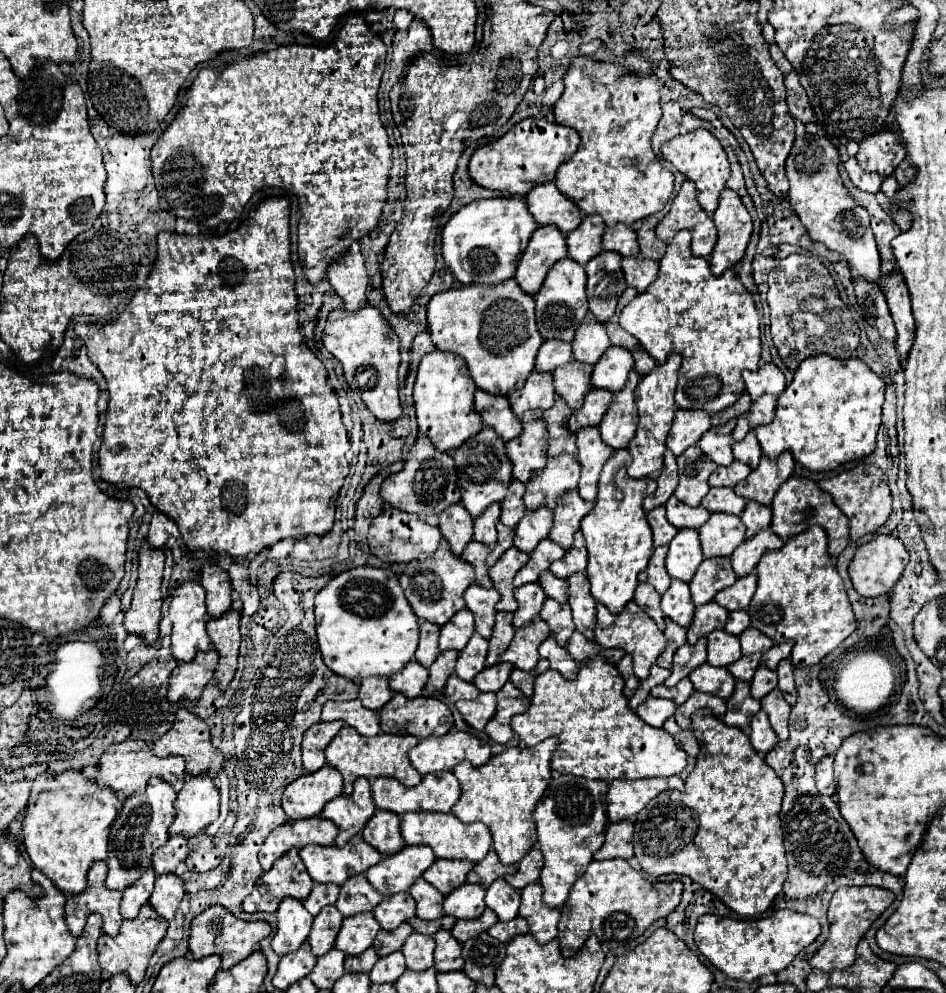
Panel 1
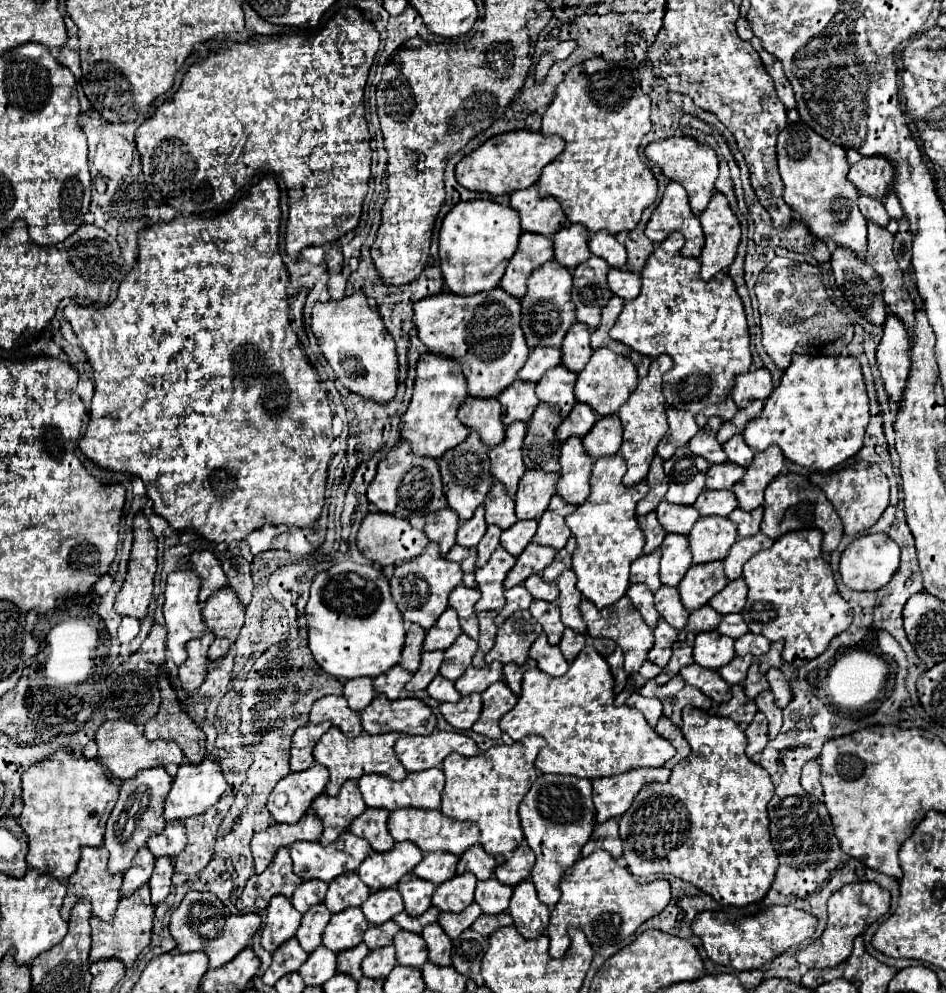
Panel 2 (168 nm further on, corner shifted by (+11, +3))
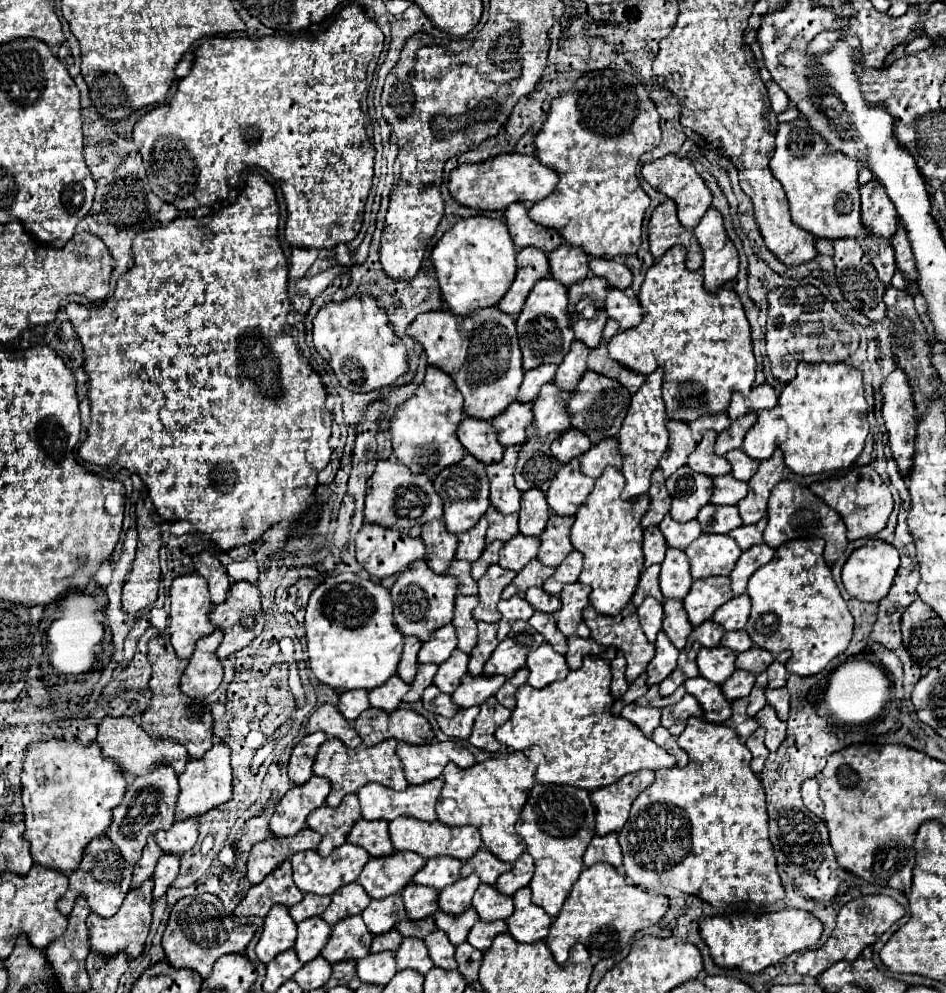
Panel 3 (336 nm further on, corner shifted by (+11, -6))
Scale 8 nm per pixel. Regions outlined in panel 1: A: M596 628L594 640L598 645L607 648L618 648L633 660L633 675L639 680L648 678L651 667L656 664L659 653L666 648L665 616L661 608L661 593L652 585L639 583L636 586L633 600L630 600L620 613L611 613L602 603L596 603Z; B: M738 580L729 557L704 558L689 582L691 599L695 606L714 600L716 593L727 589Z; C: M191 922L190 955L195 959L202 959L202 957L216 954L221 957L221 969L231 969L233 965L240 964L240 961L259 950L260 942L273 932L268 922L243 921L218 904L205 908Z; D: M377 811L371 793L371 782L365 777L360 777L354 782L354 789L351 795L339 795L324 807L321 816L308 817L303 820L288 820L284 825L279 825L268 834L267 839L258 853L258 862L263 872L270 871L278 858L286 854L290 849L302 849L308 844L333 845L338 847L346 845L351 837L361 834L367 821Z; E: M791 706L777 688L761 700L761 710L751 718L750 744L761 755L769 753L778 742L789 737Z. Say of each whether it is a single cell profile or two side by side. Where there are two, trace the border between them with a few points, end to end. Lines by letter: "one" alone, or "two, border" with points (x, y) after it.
A: two, border (632, 600), (648, 615), (662, 630)
B: one
C: one
D: two, border (321, 816), (329, 819), (336, 826), (338, 832), (334, 840), (335, 843)
E: two, border (761, 709), (767, 716), (771, 728), (779, 741)

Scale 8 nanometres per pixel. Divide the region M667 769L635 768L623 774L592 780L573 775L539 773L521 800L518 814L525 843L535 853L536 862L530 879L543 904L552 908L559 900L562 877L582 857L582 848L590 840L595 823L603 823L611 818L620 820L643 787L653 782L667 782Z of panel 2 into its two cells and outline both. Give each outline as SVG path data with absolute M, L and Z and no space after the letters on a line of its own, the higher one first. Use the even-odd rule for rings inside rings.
M668 767L635 768L623 774L592 779L596 823L603 823L611 818L620 820L643 787L653 782L667 782L667 769Z
M539 773L533 781L531 789L521 800L518 814L525 843L533 850L536 857L530 879L533 881L539 900L552 908L561 896L560 882L565 871L582 857L582 848L590 840L596 823L596 810L592 799L592 780L573 775Z

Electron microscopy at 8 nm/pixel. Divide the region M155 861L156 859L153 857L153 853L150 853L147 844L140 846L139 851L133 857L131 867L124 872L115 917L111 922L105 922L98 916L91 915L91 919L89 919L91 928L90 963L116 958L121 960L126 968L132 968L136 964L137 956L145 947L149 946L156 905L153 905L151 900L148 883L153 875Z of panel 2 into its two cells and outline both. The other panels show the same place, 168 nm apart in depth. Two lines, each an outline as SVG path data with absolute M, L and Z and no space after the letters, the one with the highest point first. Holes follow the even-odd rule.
M147 844L140 846L139 851L133 857L131 867L127 872L124 872L120 897L130 897L130 894L133 894L139 886L149 883L149 879L153 875L155 861L156 859L153 857L153 853L150 853Z
M148 884L139 886L130 897L120 897L115 917L111 922L105 922L98 916L91 915L89 925L91 928L90 963L116 958L121 960L126 968L136 964L137 956L150 944L154 913L156 905L151 900Z

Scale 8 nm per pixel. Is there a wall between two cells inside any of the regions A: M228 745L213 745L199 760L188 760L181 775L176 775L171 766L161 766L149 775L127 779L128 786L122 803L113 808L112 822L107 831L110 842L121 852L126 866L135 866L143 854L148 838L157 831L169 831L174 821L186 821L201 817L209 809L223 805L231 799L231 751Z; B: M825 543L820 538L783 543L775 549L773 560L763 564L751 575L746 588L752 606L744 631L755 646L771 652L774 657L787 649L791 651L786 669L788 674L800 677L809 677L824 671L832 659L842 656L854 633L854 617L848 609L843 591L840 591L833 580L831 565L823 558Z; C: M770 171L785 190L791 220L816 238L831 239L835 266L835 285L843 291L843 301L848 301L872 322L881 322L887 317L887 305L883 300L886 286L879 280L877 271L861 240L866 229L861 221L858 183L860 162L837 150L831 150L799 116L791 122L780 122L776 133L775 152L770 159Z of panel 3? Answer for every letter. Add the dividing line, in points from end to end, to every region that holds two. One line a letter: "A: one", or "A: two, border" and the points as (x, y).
A: two, border (178, 776), (177, 784), (179, 791), (176, 796), (173, 814), (176, 819)
B: one
C: two, border (860, 239), (836, 238), (832, 241)

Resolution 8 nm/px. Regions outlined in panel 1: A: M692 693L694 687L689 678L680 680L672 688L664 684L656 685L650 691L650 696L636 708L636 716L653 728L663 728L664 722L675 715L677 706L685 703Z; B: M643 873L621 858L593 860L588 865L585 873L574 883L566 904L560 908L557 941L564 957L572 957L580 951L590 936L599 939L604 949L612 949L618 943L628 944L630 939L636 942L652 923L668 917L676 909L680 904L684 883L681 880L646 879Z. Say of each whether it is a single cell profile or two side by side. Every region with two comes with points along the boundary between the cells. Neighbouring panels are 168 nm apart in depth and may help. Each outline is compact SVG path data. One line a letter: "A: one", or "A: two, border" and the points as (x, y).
A: two, border (650, 695), (668, 698), (676, 706)
B: one

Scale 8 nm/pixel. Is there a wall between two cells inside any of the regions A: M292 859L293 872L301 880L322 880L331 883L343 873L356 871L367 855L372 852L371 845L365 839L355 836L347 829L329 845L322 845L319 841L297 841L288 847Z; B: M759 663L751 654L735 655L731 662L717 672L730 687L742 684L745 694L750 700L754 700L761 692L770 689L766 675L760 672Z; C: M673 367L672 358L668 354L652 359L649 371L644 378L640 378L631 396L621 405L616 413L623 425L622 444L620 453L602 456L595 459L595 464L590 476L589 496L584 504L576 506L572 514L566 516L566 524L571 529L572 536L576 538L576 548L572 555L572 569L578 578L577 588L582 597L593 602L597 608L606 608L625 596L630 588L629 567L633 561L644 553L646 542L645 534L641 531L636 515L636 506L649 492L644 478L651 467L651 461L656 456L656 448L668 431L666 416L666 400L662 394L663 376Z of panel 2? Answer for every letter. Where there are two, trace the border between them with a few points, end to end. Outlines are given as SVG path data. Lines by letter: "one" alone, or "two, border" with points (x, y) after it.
A: one
B: two, border (755, 658), (747, 670), (743, 683)
C: two, border (620, 453), (626, 465), (622, 482), (625, 485), (632, 485), (643, 481)

